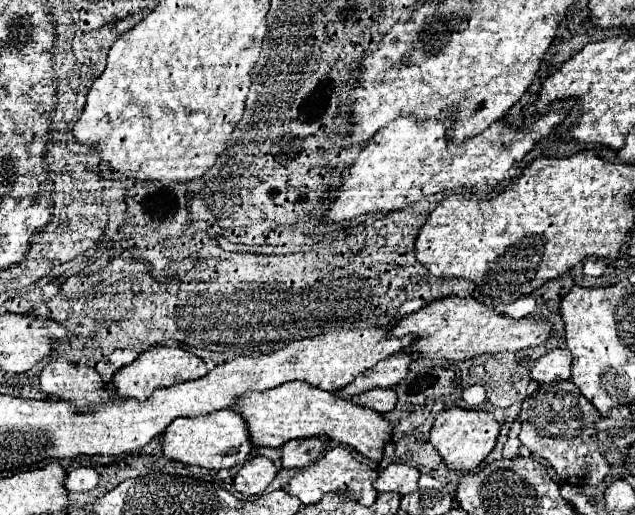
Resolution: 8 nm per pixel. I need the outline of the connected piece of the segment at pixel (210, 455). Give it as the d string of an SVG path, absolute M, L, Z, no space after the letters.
M219 410L195 418L177 418L163 434L163 454L165 458L179 460L185 464L197 464L209 470L231 468L243 464L251 454L253 442L249 438L249 428L245 418L235 410Z

